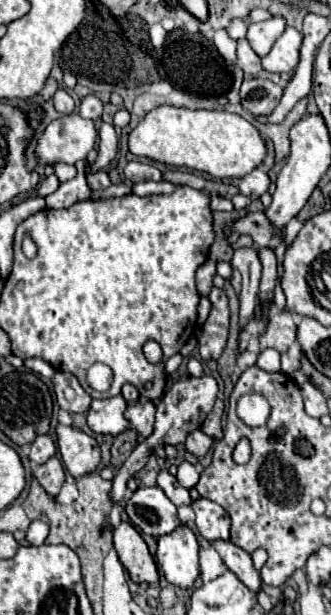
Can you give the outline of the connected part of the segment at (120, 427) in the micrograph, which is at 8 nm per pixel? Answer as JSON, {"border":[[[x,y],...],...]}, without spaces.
{"border":[[[117,395],[111,399],[93,399],[87,411],[87,425],[93,433],[119,435],[131,427],[123,415],[125,409],[127,409],[127,403],[123,395]]]}

